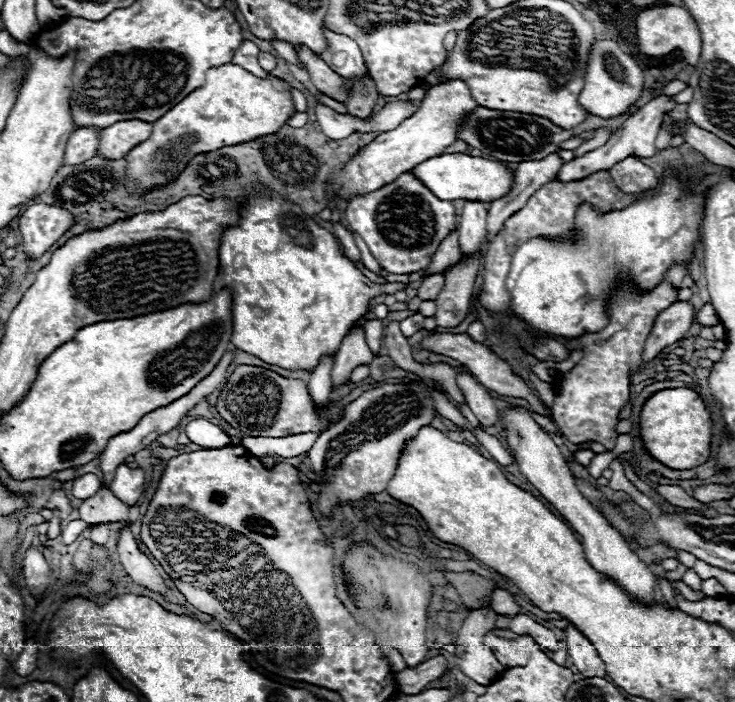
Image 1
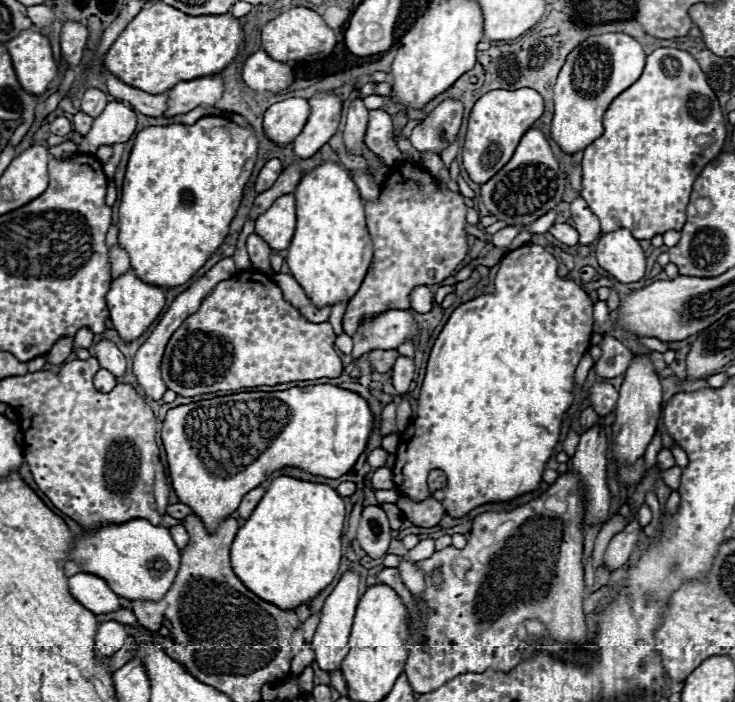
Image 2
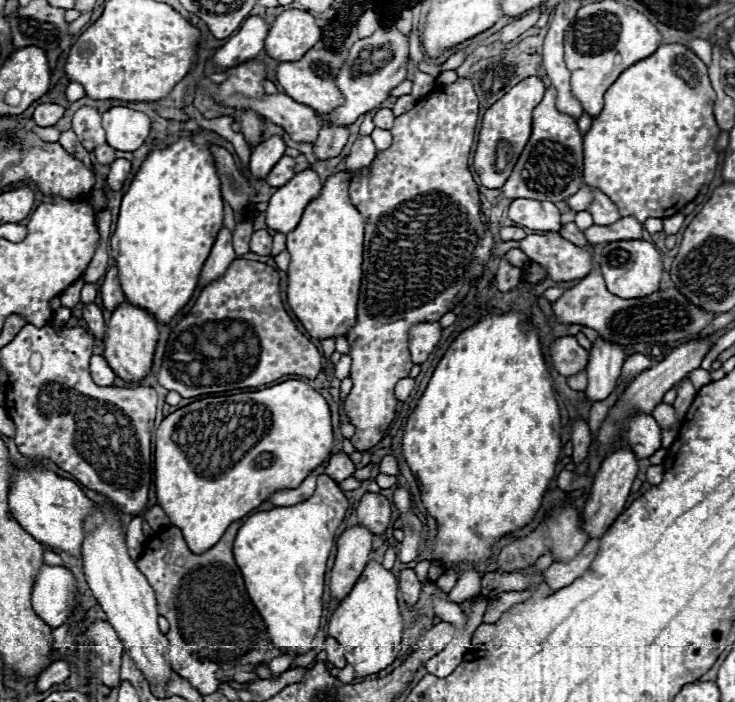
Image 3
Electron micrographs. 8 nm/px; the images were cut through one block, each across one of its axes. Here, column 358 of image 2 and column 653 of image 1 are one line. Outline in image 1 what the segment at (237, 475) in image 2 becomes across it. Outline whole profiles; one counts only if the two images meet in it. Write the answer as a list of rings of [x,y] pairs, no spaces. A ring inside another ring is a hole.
[[[668,388],[650,396],[640,414],[640,432],[648,452],[664,466],[688,470],[704,464],[710,458],[712,416],[706,410],[700,394],[692,388]]]

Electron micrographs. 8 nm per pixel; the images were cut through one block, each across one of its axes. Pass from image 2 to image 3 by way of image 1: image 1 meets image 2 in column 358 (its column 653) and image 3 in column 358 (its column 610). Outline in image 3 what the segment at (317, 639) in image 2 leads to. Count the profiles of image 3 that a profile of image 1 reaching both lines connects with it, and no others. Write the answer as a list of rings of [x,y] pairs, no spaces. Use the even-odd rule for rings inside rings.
[[[364,526],[346,528],[346,532],[338,540],[336,562],[330,572],[330,594],[338,602],[342,602],[354,588],[356,580],[360,578],[362,570],[368,564],[370,552],[372,552],[370,530]]]

